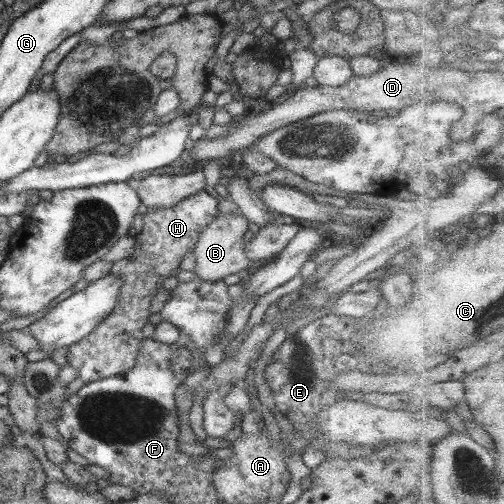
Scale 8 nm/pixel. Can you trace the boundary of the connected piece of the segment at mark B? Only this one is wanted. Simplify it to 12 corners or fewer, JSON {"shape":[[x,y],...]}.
{"shape":[[217,212],[192,250],[197,281],[253,268],[243,252],[249,220]]}

